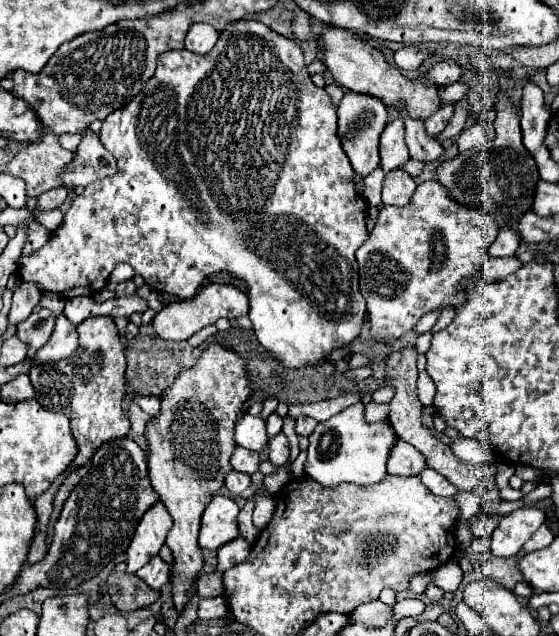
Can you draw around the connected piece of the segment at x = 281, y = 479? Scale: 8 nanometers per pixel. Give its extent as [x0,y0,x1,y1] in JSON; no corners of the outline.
[263,466,289,495]

